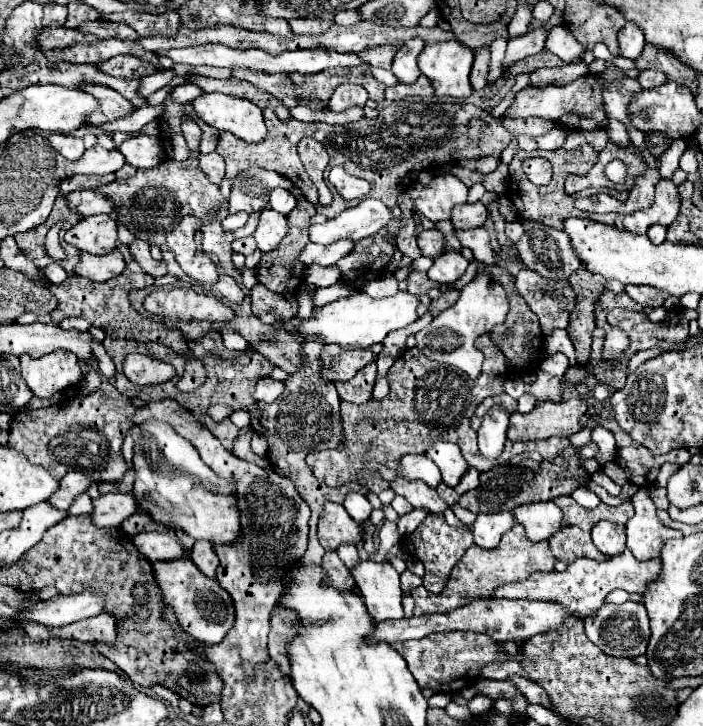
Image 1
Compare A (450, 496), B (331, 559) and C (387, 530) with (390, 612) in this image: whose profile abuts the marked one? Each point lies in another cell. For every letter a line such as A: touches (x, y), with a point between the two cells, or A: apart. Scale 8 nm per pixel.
A: apart
B: touches (353, 579)
C: touches (378, 562)

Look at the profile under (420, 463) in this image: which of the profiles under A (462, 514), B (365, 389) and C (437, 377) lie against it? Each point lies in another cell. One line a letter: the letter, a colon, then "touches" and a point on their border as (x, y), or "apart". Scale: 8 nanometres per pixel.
A: apart
B: apart
C: touches (410, 453)

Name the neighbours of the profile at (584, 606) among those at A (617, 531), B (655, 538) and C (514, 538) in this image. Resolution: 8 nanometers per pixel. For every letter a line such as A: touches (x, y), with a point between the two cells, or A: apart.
A: touches (620, 553)
B: touches (637, 558)
C: touches (519, 581)

